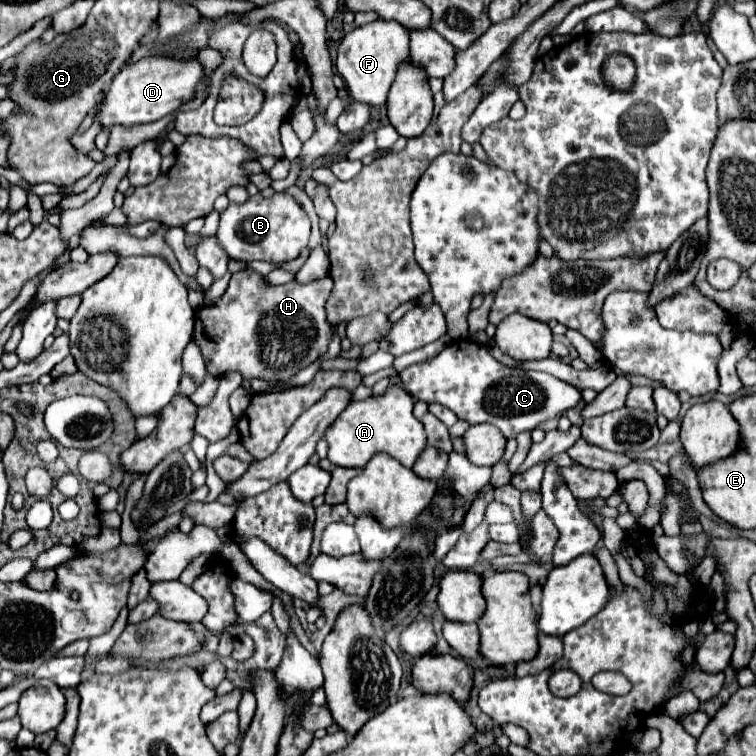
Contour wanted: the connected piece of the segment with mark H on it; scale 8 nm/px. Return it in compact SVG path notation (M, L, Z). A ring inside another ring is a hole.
M245 267L233 273L225 293L219 299L203 301L203 307L195 311L195 329L191 341L201 349L207 371L215 377L239 371L243 377L287 379L327 353L331 327L325 321L325 301L329 299L331 289L331 277L321 277L305 285L299 281L291 281L287 285L267 285L263 275L251 267Z

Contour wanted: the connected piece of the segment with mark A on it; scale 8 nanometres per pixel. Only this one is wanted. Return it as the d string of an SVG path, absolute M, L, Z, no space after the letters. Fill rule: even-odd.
M397 385L389 387L383 397L369 397L365 401L351 403L327 429L325 439L329 443L327 459L333 465L357 469L363 469L375 453L387 453L393 459L401 461L401 465L411 469L427 445L425 429L421 421L413 415L413 397Z

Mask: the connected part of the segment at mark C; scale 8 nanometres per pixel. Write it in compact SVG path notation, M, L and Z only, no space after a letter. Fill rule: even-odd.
M473 339L449 343L439 355L403 369L399 377L415 399L441 403L469 425L491 423L499 427L505 437L517 437L521 431L535 429L541 421L557 417L581 401L581 393L573 385L547 373L505 367L493 359L485 345Z

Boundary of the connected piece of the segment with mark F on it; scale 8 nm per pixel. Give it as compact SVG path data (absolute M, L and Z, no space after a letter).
M373 21L361 29L347 33L341 39L337 51L337 73L343 77L349 95L369 107L381 107L387 103L387 93L395 81L397 69L409 63L409 33L397 21Z

